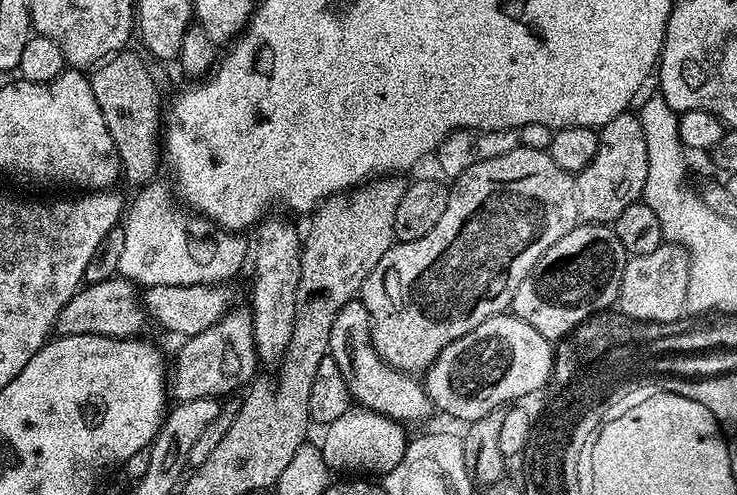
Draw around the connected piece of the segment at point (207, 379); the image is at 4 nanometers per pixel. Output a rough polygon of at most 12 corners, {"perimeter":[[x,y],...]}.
{"perimeter":[[251,311],[183,341],[173,401],[224,398],[256,372]]}

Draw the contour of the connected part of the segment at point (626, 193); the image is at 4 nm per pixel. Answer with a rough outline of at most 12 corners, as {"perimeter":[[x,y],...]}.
{"perimeter":[[625,110],[575,173],[580,220],[611,225],[643,197],[646,138]]}

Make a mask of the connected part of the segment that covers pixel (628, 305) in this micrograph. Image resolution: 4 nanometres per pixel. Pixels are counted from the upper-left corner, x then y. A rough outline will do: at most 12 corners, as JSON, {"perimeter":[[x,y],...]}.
{"perimeter":[[665,242],[629,257],[617,309],[636,320],[685,315],[689,254]]}

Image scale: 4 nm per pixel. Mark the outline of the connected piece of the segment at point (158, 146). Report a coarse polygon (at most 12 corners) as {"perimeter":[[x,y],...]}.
{"perimeter":[[125,50],[91,69],[124,182],[162,164],[162,104]]}

